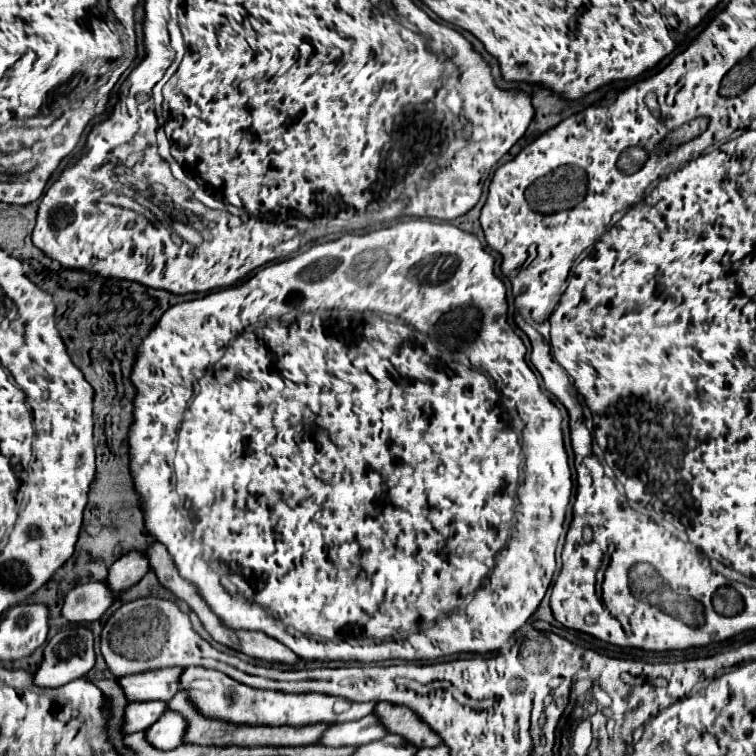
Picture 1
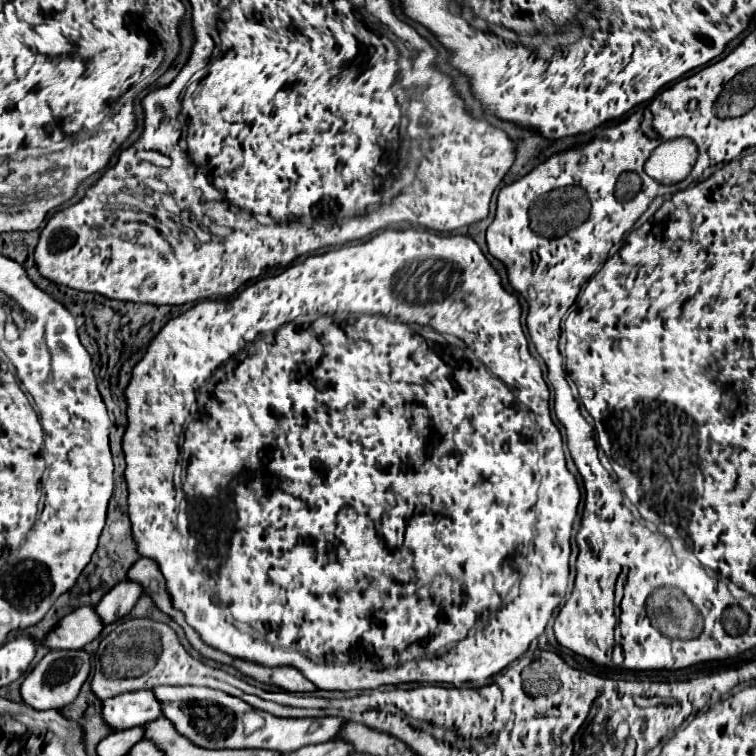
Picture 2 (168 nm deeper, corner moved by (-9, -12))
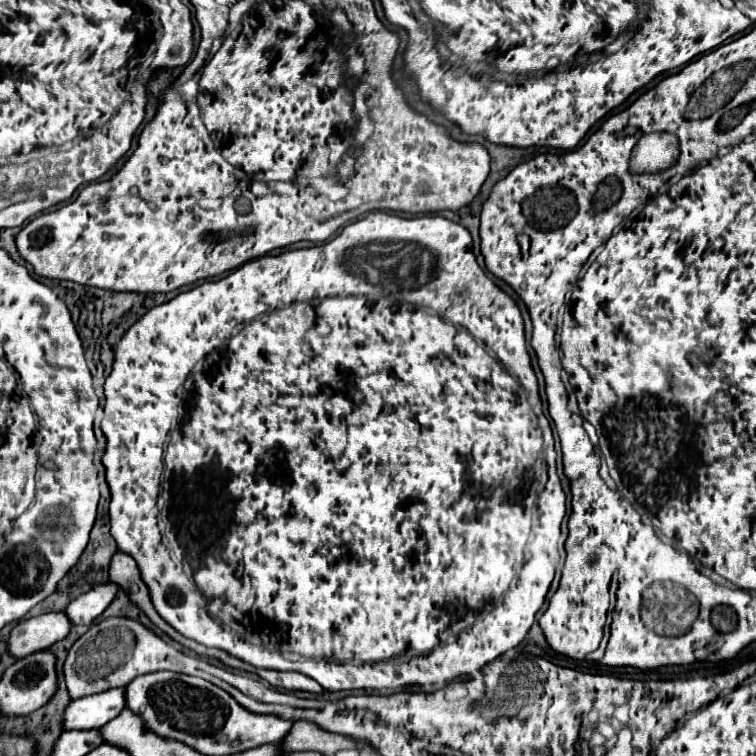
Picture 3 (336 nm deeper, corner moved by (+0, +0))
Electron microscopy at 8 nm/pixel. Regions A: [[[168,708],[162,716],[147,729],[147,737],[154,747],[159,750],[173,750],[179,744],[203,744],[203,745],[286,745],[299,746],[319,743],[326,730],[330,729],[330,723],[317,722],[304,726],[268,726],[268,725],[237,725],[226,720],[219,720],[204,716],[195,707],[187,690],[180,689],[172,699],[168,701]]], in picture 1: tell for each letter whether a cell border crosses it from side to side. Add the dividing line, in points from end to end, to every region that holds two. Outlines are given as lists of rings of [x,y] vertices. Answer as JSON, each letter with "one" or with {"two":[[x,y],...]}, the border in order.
{"A":{"two":[[169,710],[179,711],[188,723],[184,742]]}}

